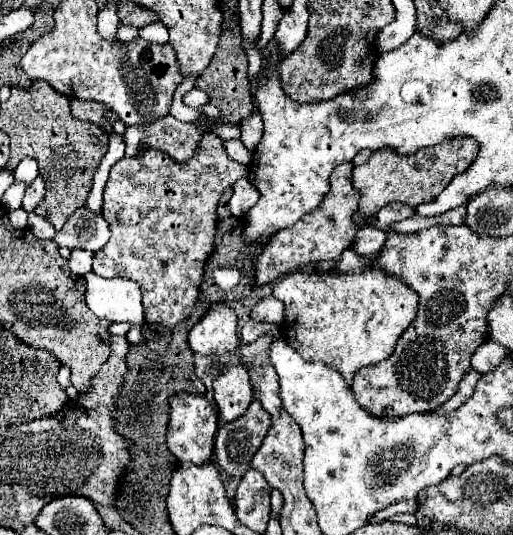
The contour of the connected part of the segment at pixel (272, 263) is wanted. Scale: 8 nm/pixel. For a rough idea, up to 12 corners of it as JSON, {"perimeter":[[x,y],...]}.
{"perimeter":[[352,164],[330,176],[322,204],[270,236],[254,260],[256,284],[338,260],[358,210]]}

